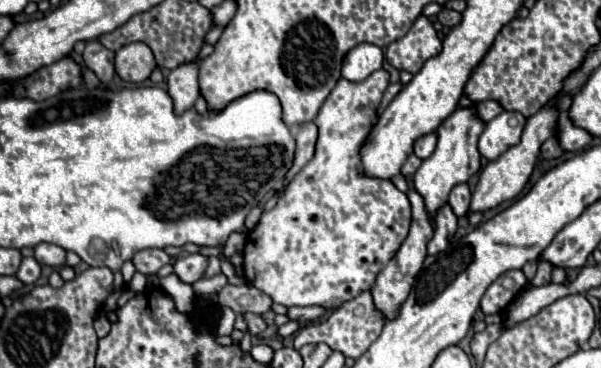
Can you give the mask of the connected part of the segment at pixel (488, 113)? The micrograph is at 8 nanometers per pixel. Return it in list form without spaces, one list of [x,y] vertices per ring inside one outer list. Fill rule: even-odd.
[[[486,100],[486,102],[482,102],[482,104],[476,104],[476,116],[478,116],[482,122],[490,122],[490,120],[496,118],[500,112],[502,112],[502,106],[500,106],[500,104],[494,104],[494,100]]]

